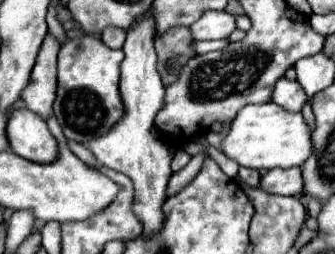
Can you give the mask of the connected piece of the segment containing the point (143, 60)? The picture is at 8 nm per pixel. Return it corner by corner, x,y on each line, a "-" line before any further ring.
144,19
136,21
134,27
126,31
124,41
124,61
120,65
120,95
126,107
124,119
106,135
92,139
86,147
96,155
98,163
128,175
134,183
134,215
138,215
144,231
142,237
154,235
164,227
164,211
162,205
166,201
166,187
172,177
170,161
174,157
174,149
164,141
152,137
150,129
154,125
154,117
164,103
164,85
160,81
160,73
156,69
156,51
152,37
152,23
144,23

